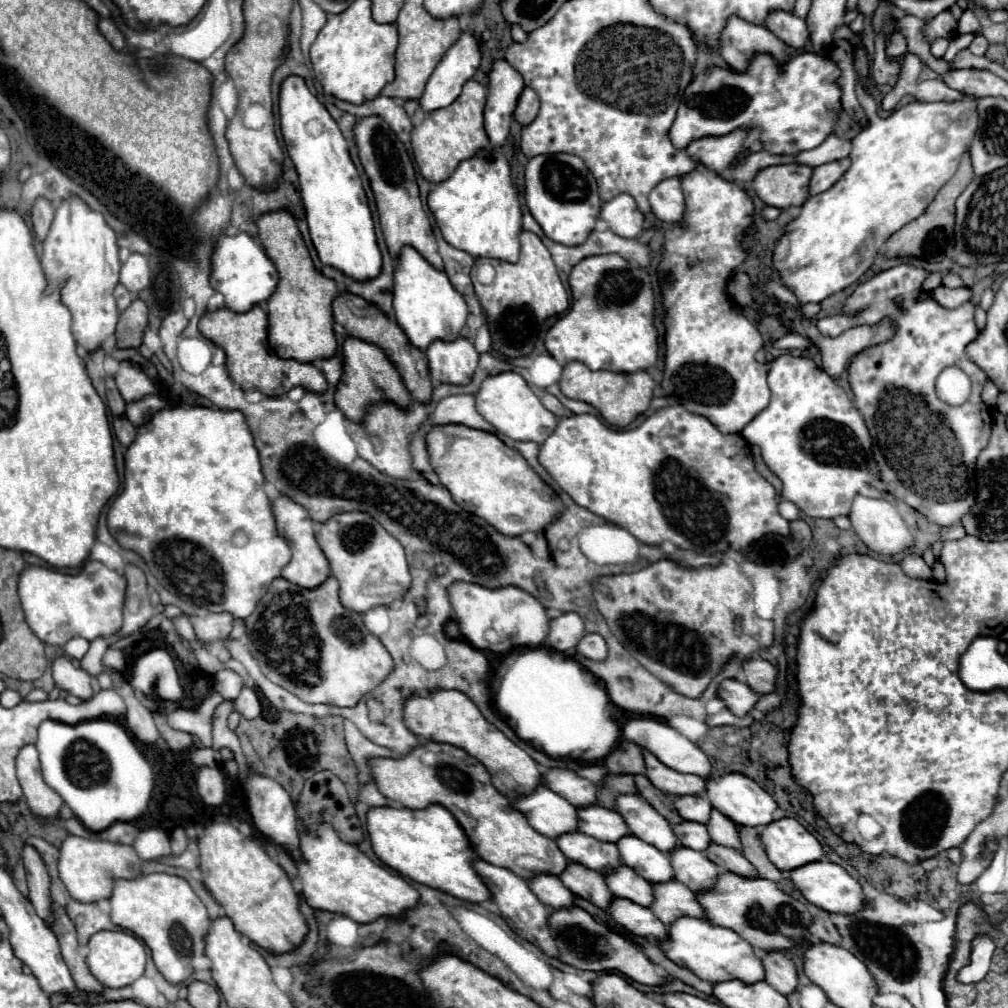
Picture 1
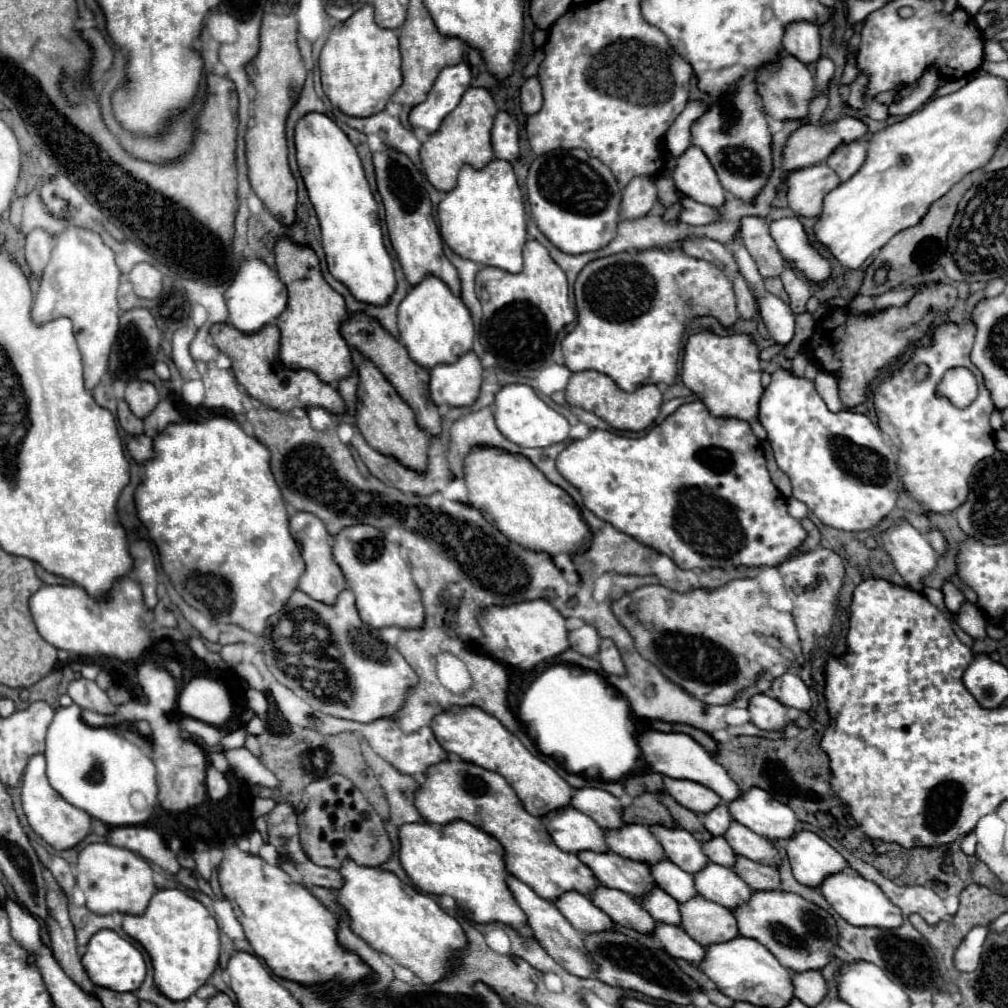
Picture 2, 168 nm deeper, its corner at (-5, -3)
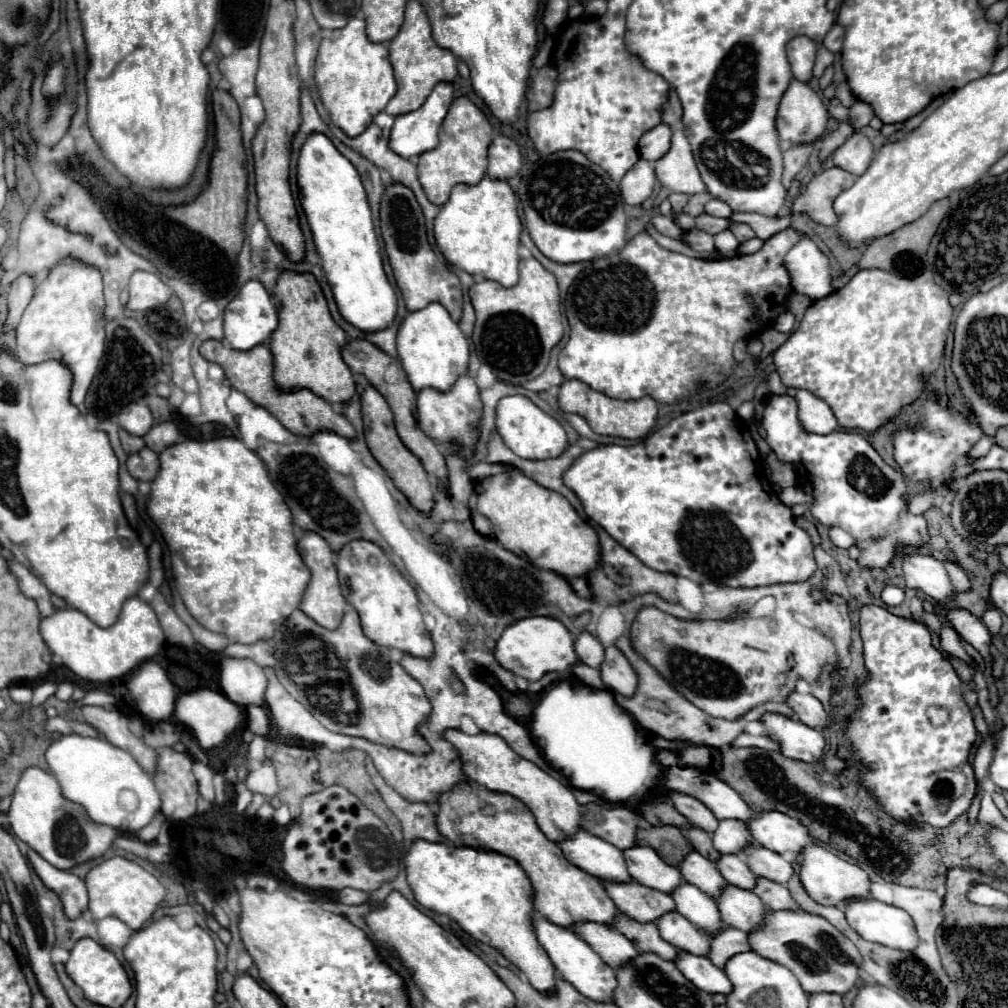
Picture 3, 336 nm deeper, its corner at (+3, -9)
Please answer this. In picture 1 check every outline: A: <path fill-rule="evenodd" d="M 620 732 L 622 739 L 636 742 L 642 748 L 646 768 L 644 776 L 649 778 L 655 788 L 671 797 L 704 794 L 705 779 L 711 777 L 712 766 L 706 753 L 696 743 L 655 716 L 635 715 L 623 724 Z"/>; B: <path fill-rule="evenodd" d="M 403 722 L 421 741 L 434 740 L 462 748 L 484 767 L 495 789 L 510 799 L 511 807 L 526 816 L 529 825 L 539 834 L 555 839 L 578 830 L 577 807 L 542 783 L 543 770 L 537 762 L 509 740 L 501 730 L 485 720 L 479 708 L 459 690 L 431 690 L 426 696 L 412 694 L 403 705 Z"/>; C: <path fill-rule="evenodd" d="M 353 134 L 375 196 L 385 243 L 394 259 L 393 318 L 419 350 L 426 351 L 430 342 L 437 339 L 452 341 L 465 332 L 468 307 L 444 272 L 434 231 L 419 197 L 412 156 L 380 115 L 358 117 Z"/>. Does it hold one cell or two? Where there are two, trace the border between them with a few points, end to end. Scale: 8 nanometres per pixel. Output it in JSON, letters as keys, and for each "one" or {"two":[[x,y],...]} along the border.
{"A":{"two":[[642,749],[648,749],[666,765],[678,771],[694,773],[704,779]]},"B":{"two":[[541,783],[528,793],[510,799]]},"C":{"two":[[395,259],[399,250],[405,244],[412,245],[430,263],[443,270]]}}

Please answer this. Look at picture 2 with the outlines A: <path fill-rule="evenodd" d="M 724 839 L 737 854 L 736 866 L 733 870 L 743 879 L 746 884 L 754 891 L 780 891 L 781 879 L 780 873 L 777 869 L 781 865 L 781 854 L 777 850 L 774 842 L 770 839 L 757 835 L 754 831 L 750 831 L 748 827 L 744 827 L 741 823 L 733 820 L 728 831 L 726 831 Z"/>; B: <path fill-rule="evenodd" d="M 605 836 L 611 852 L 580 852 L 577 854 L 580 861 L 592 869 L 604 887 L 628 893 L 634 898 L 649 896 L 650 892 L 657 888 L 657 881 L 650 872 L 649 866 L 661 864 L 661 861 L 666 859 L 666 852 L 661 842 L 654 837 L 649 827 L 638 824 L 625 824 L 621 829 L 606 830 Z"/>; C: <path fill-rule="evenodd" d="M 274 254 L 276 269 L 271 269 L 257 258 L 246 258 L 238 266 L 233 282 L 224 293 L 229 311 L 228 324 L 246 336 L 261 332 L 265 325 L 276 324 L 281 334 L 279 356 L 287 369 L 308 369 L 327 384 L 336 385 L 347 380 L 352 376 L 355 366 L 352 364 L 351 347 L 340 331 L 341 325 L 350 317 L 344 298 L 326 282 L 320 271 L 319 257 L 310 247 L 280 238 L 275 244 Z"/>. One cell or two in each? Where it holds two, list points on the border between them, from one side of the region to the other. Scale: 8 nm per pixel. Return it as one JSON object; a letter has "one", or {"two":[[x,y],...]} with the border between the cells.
{"A":{"two":[[737,855],[740,854],[754,861],[771,864],[776,867]]},"B":{"two":[[610,852],[615,852],[627,859],[638,860],[648,866]]},"C":{"two":[[276,269],[277,277],[286,289],[286,303],[276,318],[275,323]]}}

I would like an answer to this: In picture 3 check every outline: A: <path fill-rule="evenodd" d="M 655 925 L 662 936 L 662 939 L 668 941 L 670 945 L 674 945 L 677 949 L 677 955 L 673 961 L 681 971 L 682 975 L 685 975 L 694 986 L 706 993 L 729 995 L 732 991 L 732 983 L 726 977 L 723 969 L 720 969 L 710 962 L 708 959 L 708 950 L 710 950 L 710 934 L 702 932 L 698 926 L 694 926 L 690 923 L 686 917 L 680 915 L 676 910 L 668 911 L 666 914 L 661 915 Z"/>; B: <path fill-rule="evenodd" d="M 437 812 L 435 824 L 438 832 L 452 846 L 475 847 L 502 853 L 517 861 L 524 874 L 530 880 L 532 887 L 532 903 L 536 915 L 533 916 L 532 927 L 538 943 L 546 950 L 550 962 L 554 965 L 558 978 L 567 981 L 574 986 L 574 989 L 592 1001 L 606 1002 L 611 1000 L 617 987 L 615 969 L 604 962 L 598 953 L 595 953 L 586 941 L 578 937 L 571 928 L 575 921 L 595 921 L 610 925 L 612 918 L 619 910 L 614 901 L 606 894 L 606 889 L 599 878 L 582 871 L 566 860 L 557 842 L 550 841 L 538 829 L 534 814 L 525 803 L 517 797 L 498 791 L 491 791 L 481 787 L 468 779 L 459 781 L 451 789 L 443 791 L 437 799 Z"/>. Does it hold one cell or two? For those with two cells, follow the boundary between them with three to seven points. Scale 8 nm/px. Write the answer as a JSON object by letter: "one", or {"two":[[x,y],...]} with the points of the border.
{"A":{"two":[[677,950],[687,950],[692,954],[706,956]]},"B":{"two":[[536,915],[544,916],[552,922],[570,928]]}}

